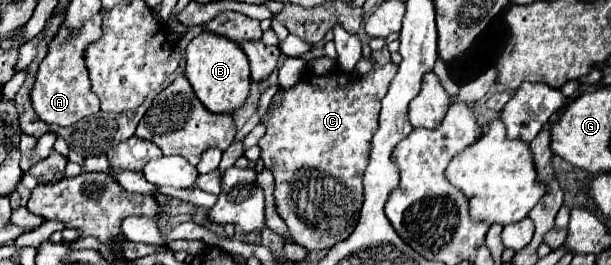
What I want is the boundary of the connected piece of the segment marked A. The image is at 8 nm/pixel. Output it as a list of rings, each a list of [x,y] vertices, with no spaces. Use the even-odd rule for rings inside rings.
[[[93,16],[85,22],[83,30],[77,36],[69,36],[69,32],[61,26],[53,42],[49,44],[49,54],[39,66],[37,80],[31,92],[31,102],[35,112],[43,122],[69,126],[85,116],[91,116],[99,110],[99,98],[91,90],[91,82],[87,76],[87,68],[83,62],[83,50],[89,42],[97,40],[101,36],[101,16]]]

